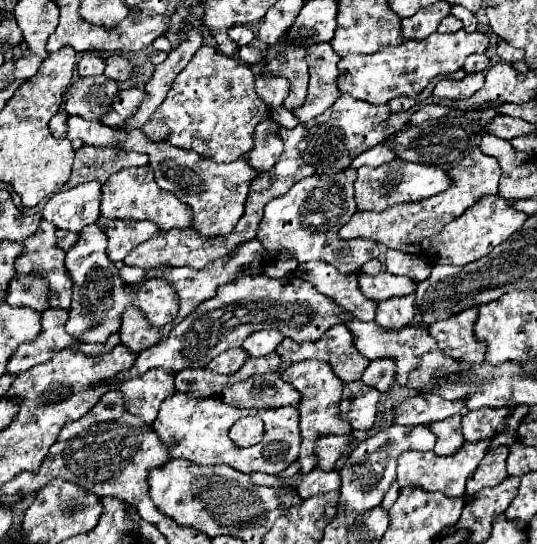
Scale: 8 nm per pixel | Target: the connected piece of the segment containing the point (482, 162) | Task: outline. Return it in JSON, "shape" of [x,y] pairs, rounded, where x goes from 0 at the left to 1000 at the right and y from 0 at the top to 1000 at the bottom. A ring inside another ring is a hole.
{"shape":[[[883,276],[860,294],[860,301],[834,313],[834,327],[842,331],[838,346],[793,368],[737,375],[715,390],[682,390],[682,386],[659,390],[659,397],[629,423],[629,434],[641,441],[689,438],[730,460],[745,460],[760,467],[790,467],[801,449],[801,434],[808,434],[808,426],[816,426],[823,412],[834,412],[838,404],[857,397],[901,357],[927,357],[931,301],[920,290],[898,283],[894,276]]]}

